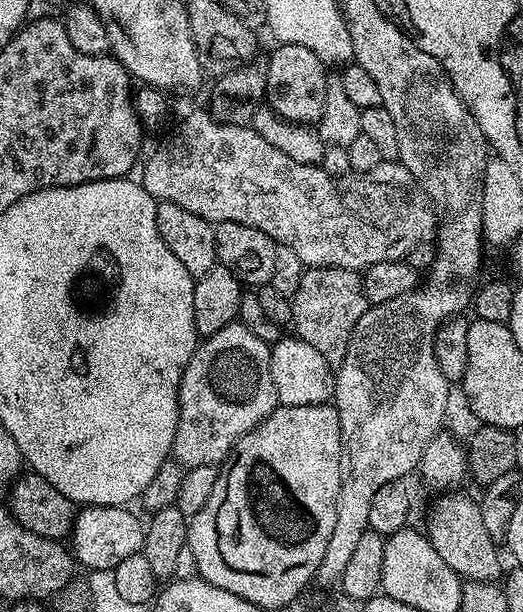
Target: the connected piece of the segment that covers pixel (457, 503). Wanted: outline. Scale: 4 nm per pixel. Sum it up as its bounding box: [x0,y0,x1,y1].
[429,492,502,583]

